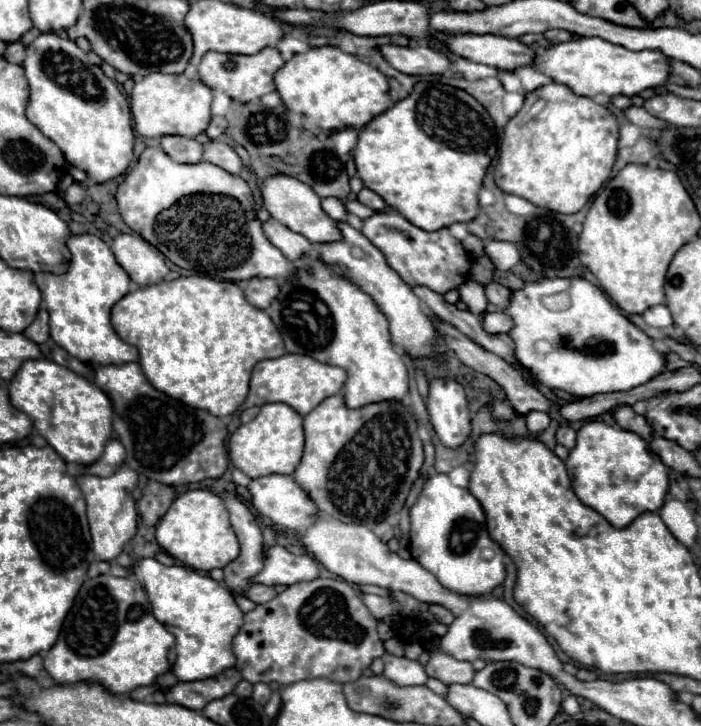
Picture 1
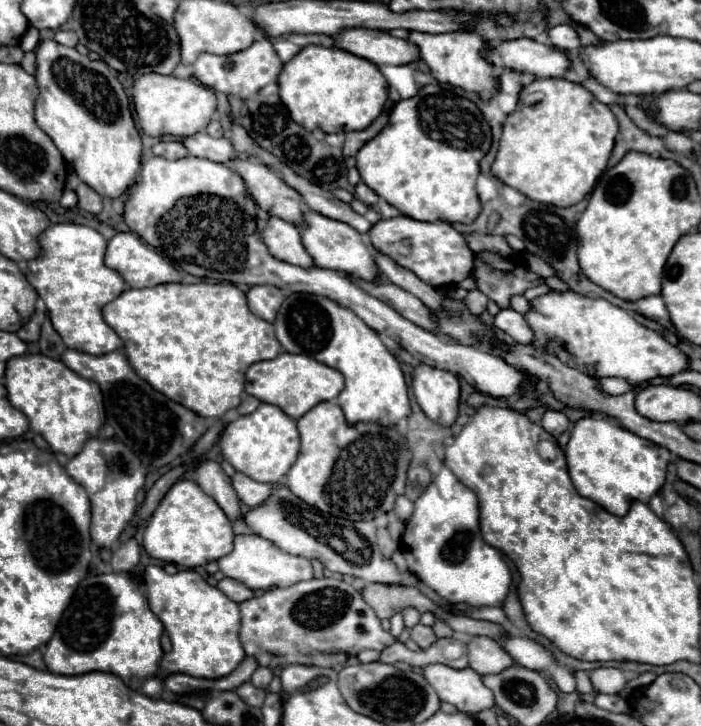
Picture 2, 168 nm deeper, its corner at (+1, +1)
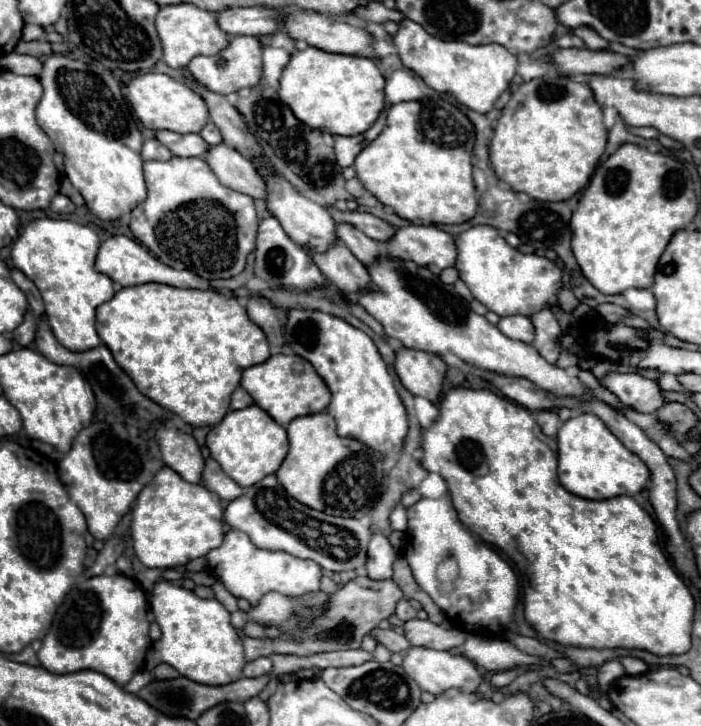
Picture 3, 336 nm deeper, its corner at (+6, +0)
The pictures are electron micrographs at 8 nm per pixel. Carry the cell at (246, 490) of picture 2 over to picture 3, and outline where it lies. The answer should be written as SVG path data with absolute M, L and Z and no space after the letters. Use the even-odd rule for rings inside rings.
M214 459L204 461L202 485L226 501L232 501L244 493L244 489L238 483L234 483L228 475L224 475L224 471L220 469L220 465Z

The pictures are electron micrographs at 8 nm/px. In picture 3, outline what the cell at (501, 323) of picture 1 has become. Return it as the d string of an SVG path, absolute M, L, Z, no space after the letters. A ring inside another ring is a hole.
M508 315L502 317L498 323L498 329L516 341L524 341L524 343L532 343L534 341L534 325L526 315Z

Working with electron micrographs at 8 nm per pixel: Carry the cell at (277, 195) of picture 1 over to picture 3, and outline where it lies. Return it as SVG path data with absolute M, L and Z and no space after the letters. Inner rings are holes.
M226 143L214 145L206 151L204 161L210 165L222 185L238 193L246 193L254 199L264 199L266 183L262 175L256 171L254 163L242 157L236 149L228 147Z

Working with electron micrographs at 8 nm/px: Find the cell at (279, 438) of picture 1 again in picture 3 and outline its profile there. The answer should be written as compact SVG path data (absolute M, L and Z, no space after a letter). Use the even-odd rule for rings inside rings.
M250 405L240 411L230 411L220 421L220 425L212 427L206 437L206 447L210 455L222 471L234 479L240 487L250 487L262 481L266 475L276 473L288 453L288 435L286 429L280 427L264 409L258 405Z

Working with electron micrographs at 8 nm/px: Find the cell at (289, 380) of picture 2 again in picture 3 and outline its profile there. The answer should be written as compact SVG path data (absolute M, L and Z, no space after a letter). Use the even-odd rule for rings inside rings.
M272 355L260 365L252 365L242 373L242 387L260 401L260 407L282 427L300 415L320 413L330 403L330 391L314 371L314 367L300 357L300 377L298 377L298 357L296 355Z

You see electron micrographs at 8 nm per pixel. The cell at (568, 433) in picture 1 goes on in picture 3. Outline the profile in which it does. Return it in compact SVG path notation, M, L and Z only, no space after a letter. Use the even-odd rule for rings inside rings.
M546 409L546 411L536 411L536 423L542 427L546 435L554 437L562 421L558 419L558 413L554 409Z

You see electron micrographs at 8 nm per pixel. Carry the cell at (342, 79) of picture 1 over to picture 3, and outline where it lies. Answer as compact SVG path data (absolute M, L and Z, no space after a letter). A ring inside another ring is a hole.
M306 47L290 57L280 77L278 95L312 129L330 135L360 135L372 127L384 109L384 77L370 57L338 55Z

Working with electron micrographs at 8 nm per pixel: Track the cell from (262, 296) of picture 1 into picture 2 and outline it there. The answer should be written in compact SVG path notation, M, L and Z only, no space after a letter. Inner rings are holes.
M263 284L263 286L251 286L247 290L249 310L255 316L259 316L259 318L263 318L267 322L273 322L273 318L275 318L279 306L283 304L283 300L285 300L285 296L277 286Z

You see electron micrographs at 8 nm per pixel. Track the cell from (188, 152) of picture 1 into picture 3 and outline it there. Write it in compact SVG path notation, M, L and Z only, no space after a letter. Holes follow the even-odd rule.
M148 139L144 141L142 147L142 159L160 159L160 161L168 161L172 157L172 153L158 141L158 139Z

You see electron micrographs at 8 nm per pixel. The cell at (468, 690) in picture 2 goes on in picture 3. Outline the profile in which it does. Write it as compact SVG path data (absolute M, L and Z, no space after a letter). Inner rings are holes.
M410 647L404 653L402 667L404 667L406 675L410 675L424 691L428 691L432 695L444 693L446 689L452 689L452 687L466 691L466 693L474 693L482 681L482 675L476 669L476 665L472 661L468 661L464 655L452 655L450 651L436 651L436 649L428 649L428 647Z

